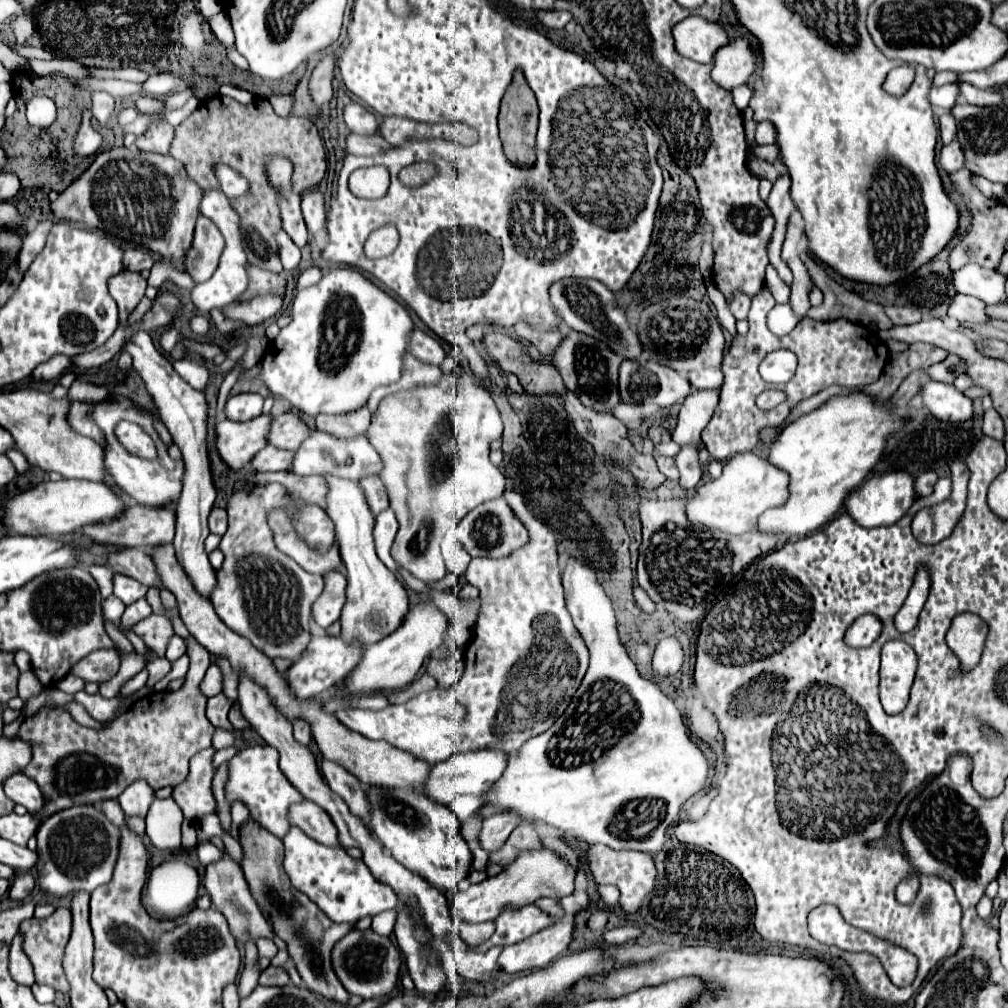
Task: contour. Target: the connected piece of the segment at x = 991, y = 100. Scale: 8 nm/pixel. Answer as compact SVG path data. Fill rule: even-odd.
M967 83L967 87L959 87L959 103L969 103L977 107L989 107L989 105L999 105L1001 95L991 89L977 89Z

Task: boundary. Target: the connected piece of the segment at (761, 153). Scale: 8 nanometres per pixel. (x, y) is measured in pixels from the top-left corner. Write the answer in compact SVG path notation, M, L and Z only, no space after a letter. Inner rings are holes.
M759 145L759 147L755 149L755 155L757 155L759 159L769 161L769 163L775 163L777 157L779 157L779 147L775 147L775 145Z

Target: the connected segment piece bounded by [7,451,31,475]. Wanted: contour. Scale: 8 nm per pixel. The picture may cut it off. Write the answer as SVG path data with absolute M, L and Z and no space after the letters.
M7 451L7 457L13 461L13 465L15 465L15 469L17 469L17 473L27 473L29 471L29 461L19 453L19 451Z

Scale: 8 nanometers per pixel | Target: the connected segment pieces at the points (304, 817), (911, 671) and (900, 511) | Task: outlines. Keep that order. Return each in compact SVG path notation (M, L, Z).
M303 799L301 803L295 803L289 807L289 823L293 827L303 829L309 837L313 837L319 843L325 845L339 845L335 825L331 823L331 817L313 801Z
M885 643L881 651L879 693L885 713L897 715L905 709L915 677L917 659L907 643Z
M891 471L874 474L865 483L861 483L861 487L857 487L845 501L845 509L863 527L883 527L897 523L909 511L915 499L915 477L907 471Z

